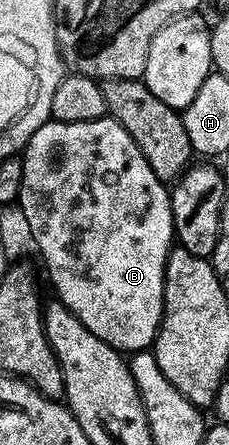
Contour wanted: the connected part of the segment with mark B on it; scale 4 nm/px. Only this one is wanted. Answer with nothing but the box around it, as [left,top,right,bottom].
[16,115,175,351]

